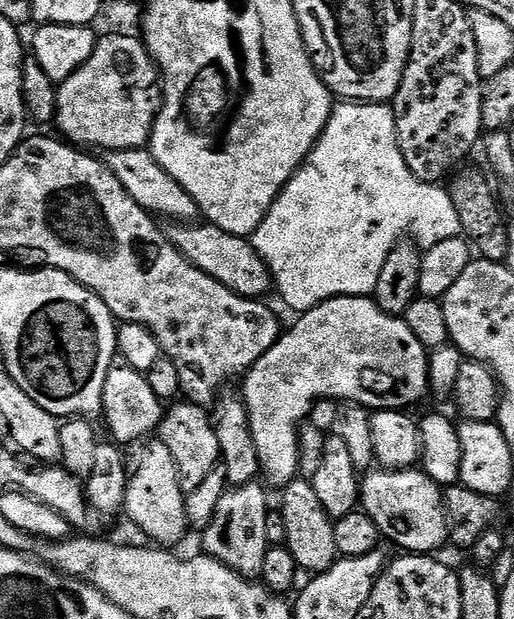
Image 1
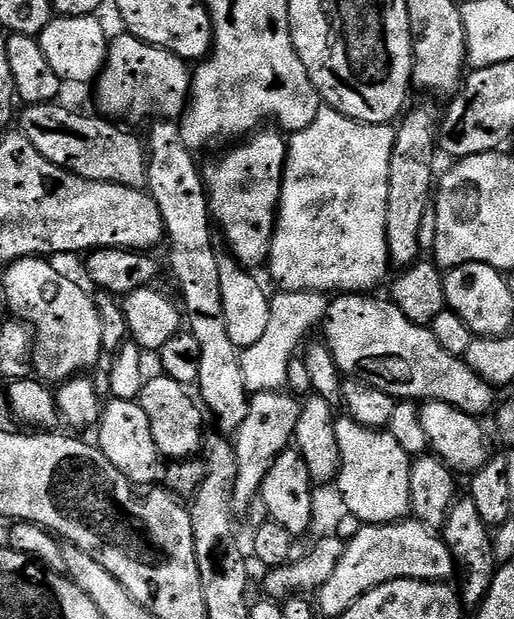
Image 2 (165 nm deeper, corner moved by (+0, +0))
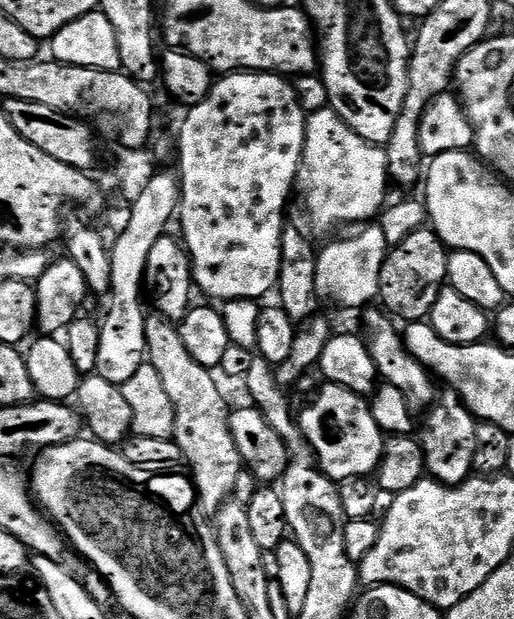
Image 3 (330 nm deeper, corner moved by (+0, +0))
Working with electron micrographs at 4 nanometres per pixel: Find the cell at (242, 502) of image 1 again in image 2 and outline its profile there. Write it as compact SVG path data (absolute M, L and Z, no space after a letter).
M284 390L258 393L249 399L246 422L242 422L234 434L238 474L234 482L232 507L237 513L246 511L248 503L259 497L262 482L266 474L270 474L270 466L274 466L283 452L289 451L298 426L300 408L301 401Z

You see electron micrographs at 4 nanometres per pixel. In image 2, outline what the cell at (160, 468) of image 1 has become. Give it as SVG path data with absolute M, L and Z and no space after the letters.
M112 398L109 401L109 404L107 401L103 405L98 425L98 433L100 432L98 447L100 452L106 454L106 458L110 458L110 462L114 462L114 466L118 466L120 473L133 486L141 486L140 484L148 484L144 486L155 485L163 477L166 471L166 464L161 457L158 446L154 446L154 434L150 434L150 418L146 418L146 410L142 410L142 406L136 400L118 400Z

